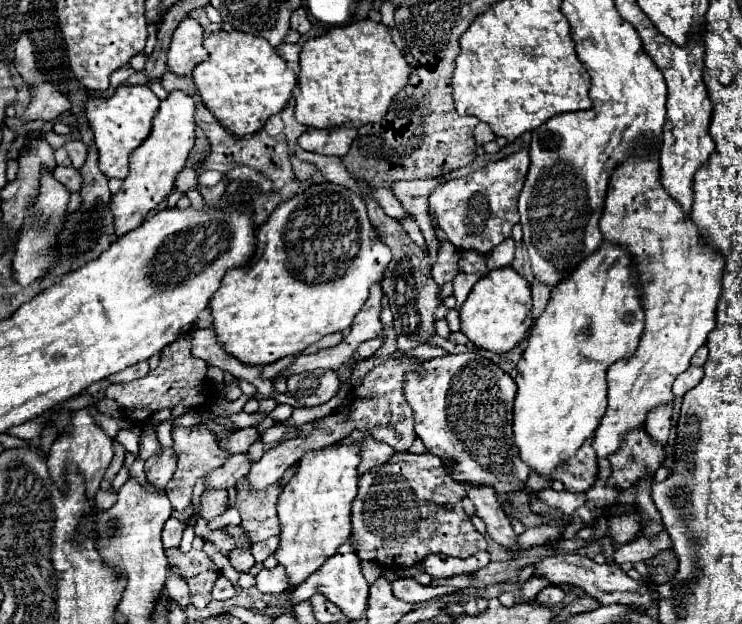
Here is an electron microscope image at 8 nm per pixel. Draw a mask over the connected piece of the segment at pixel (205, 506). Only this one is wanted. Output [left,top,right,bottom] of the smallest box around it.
[200,490,228,522]

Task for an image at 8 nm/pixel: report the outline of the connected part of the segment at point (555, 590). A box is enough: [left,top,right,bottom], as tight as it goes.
[536,586,564,606]

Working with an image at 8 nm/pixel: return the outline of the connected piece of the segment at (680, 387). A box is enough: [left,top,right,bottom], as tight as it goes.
[672,366,704,398]

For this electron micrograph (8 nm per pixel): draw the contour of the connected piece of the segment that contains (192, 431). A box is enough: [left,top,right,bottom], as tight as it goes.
[166,424,230,512]

